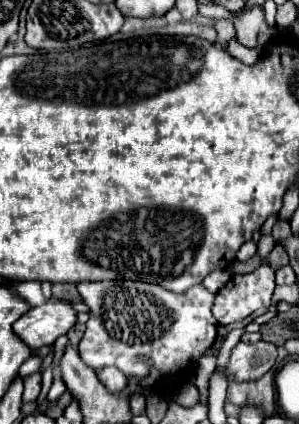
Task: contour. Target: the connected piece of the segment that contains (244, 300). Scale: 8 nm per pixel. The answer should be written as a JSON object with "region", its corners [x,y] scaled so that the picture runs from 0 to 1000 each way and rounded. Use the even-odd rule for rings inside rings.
{"region":[[[876,557],[870,571],[863,571],[863,604],[883,613],[849,642],[836,646],[803,646],[803,651],[783,651],[729,693],[722,693],[722,712],[716,712],[716,750],[736,759],[736,764],[776,764],[776,759],[809,759],[816,750],[829,750],[843,736],[856,731],[876,731],[876,726],[896,726],[910,717],[910,693],[916,693],[916,679],[923,679],[923,665],[916,665],[916,632],[890,618],[896,599],[910,594],[916,585],[916,566],[910,557]]]}

